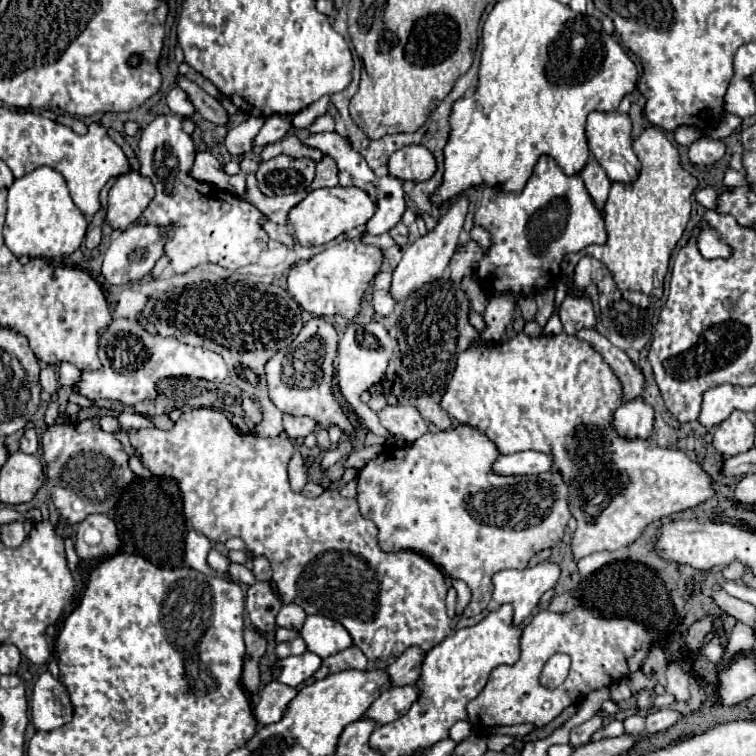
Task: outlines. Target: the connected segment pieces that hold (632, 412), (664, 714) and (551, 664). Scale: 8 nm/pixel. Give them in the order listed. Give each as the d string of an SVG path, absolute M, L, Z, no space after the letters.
M642 397L636 401L626 401L614 411L612 425L624 437L648 439L654 429L654 409Z
M668 707L656 709L646 717L646 733L660 733L660 731L672 727L680 717L682 715L674 709L668 709Z
M558 653L558 655L550 657L548 663L544 665L540 683L548 688L556 688L566 679L566 673L568 673L566 655L560 655L560 653Z

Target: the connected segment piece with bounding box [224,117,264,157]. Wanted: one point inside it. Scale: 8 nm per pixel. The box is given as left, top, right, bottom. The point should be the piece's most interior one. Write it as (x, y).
(238, 141)

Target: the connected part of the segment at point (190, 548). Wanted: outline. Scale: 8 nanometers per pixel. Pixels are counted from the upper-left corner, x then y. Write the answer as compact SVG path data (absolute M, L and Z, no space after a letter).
M190 531L185 537L184 559L186 563L200 571L200 573L210 573L212 569L208 569L208 553L210 553L210 541L198 533L198 531Z

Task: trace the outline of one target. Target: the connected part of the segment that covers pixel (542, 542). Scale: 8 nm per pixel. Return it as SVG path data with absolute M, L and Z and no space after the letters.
M458 425L458 427L446 429L446 431L426 433L420 439L416 439L412 445L408 445L408 447L400 447L396 451L384 451L376 459L372 459L364 469L358 471L358 503L360 503L360 513L376 523L380 549L384 549L384 551L410 549L414 553L420 553L420 555L428 557L448 577L462 579L470 587L470 591L472 591L472 599L470 599L468 607L464 609L464 615L468 615L468 617L474 617L474 615L478 615L480 611L484 611L488 607L488 603L492 599L492 581L490 579L498 571L504 571L504 569L526 569L528 563L530 563L530 559L538 551L542 551L544 547L554 547L562 539L564 529L566 529L566 523L570 519L568 491L566 491L566 485L564 485L564 481L562 481L562 477L560 477L558 471L546 471L546 473L536 475L536 477L500 477L500 475L496 475L496 473L490 471L490 465L492 465L492 461L496 457L498 457L498 451L496 451L494 443L486 435L482 435L478 429L474 429L470 425Z

